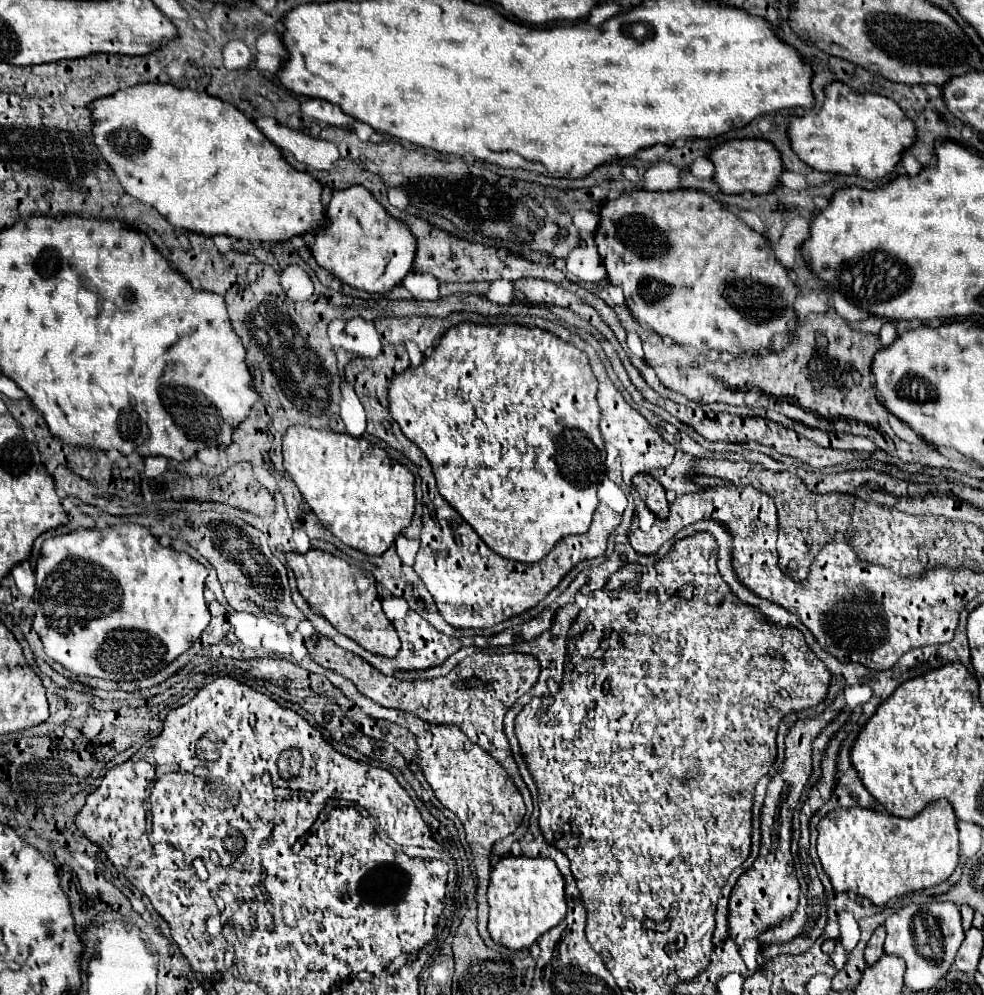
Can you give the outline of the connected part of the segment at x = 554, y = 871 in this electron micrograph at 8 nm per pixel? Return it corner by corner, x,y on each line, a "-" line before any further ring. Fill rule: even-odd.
524,855
502,857
490,875
488,905
488,931
494,943
514,951
530,947
566,917
568,905
564,895
564,877
552,859
530,859

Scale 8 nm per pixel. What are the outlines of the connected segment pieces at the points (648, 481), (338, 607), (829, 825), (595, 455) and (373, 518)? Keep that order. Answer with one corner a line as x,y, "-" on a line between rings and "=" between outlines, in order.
638,473
638,477
632,479
632,485
638,491
640,499
646,503
646,507
658,519
666,519
668,517
668,501
666,501
664,489
662,489
662,485
658,485
658,481
654,481
650,475
=
310,549
308,553
286,553
286,561
292,567
296,575
298,589
302,597
308,601
308,605
324,615
332,627
350,637
352,641
360,643
364,649
384,655
384,657
394,657
400,649
400,639
396,635
394,625
388,621
388,617
382,613
382,603
376,591
374,581
370,581
370,587
366,591
360,591
356,587
356,577
360,569
348,565
340,557
334,557
326,551
320,549
=
946,799
932,801
922,813
918,813
912,819
902,819
890,813
880,813
864,807
836,809
830,811
818,823
818,857
838,893
854,891
868,897
874,905
884,905
896,895
934,887
954,873
960,857
958,819
=
462,323
462,325
456,325
454,329
448,329
442,335
440,343
434,347
428,359
424,359
418,367
408,367
406,371
402,371
390,381
388,405
390,405
390,415
400,425
402,433
414,445
418,445
428,457
438,483
438,493
464,517
464,521
468,521
474,527
474,531
482,537
482,541
494,553
512,561
532,563
532,561
540,561
554,547
556,541
568,535
586,533
590,527
592,515
598,507
596,489
598,489
598,483
604,479
606,451
598,431
600,407
596,401
596,387
598,383
590,369
588,357
574,345
564,343
560,337
554,337
548,331
542,331
538,327
520,327
516,324
486,327
476,323
=
298,425
290,427
282,437
282,453
284,469
300,489
310,509
316,513
320,523
348,547
366,555
382,555
394,543
396,535
410,525
414,515
414,475
368,439

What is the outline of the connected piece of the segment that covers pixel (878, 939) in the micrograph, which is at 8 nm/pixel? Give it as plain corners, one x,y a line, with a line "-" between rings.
880,925
874,931
874,935
870,937
868,947
866,947
866,963
868,965
874,965
884,955
884,939
886,939
886,929

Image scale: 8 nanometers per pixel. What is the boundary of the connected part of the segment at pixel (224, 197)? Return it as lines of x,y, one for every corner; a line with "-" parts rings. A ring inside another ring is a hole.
146,83
146,85
136,85
136,87
130,87
130,89
118,91
114,95
96,99
96,101
92,101
88,105
88,109
92,113
94,143
100,149
102,159
116,173
120,185
134,199
138,199
138,201
142,201
146,205
152,205
162,217
168,219
170,225
174,225
178,229
188,229
188,231
194,231
194,233
200,233
200,235
208,235
208,237
228,235
228,237
246,239
246,241
268,241
268,243
274,243
274,241
286,241
286,239
290,239
294,235
310,233
324,221
324,207
320,203
320,193
322,193
320,183
310,173
302,173
302,171
292,169
286,163
286,159
282,157
280,149
276,145
270,145
270,141
258,131
258,127
254,127
250,117
246,117
234,105
230,105
230,103
218,99
218,97
212,97
212,95
206,95
206,93
200,93
200,91
180,91
180,89
176,89
174,85
168,85
168,83
164,83
164,85
162,83

